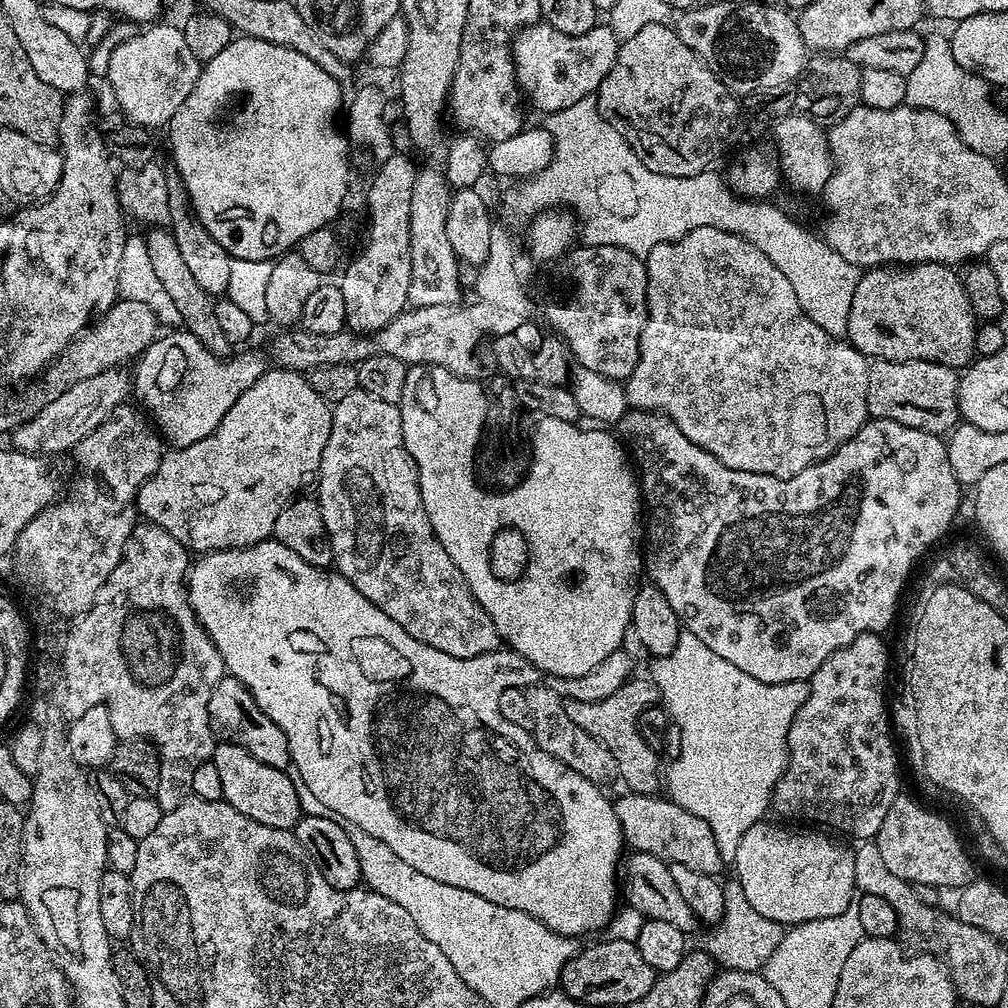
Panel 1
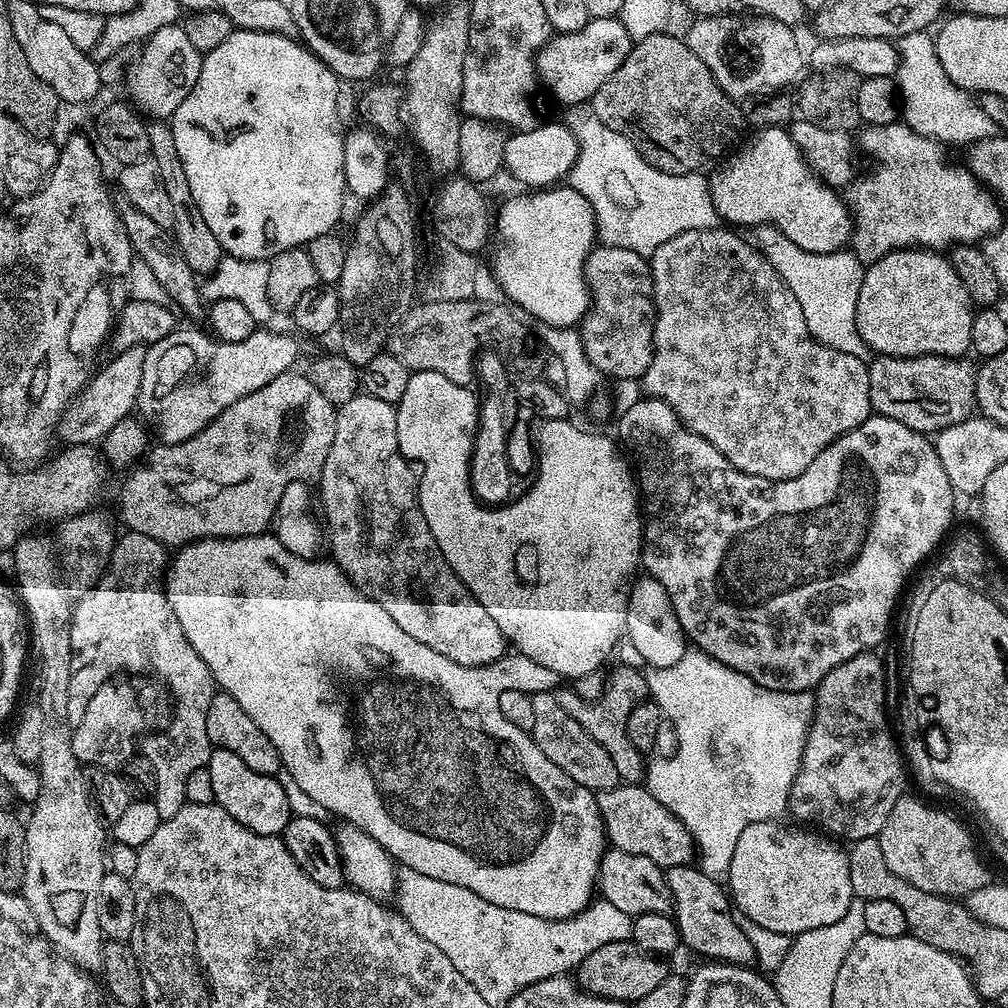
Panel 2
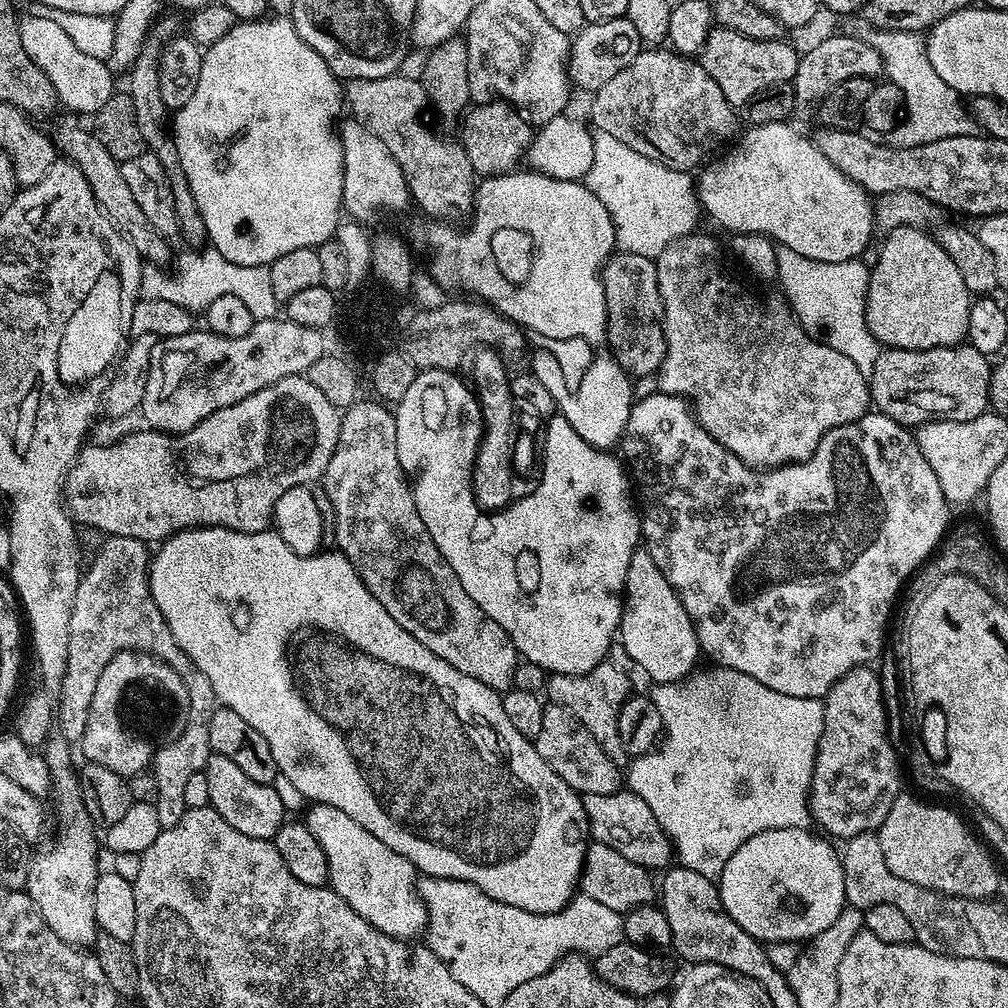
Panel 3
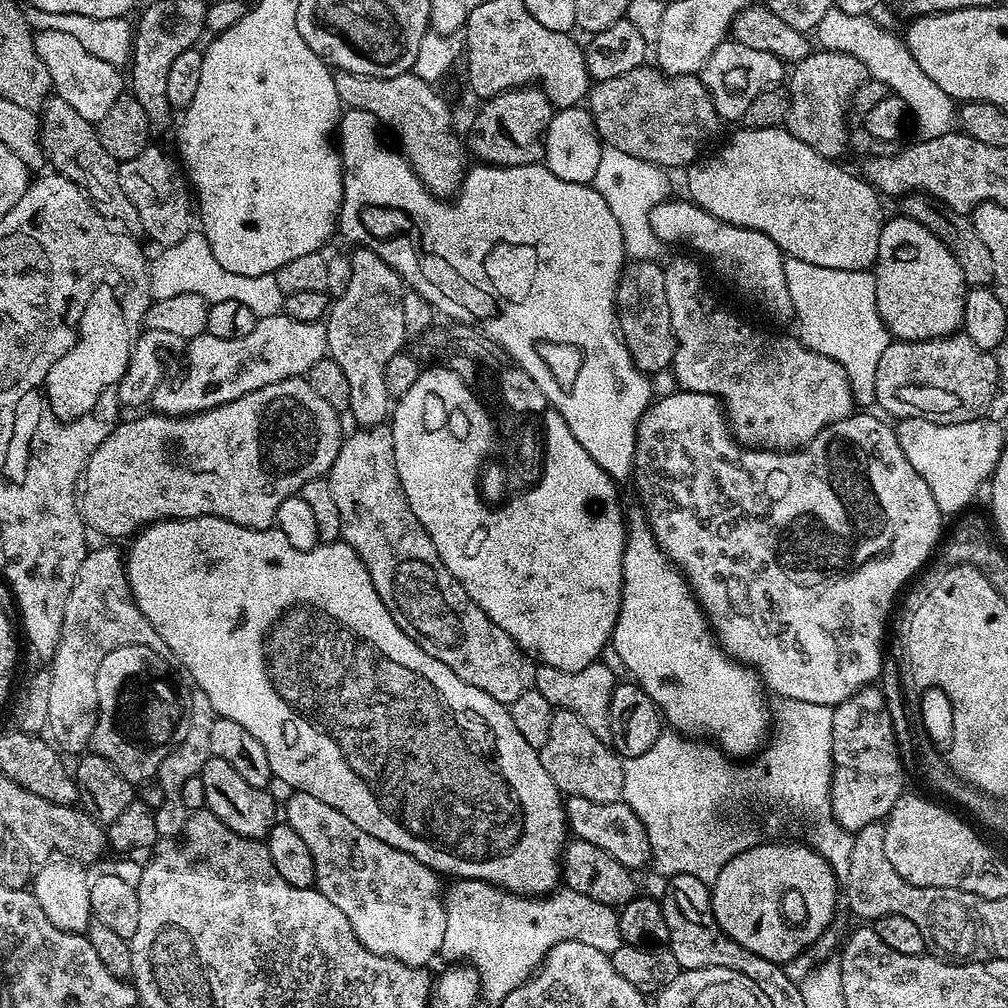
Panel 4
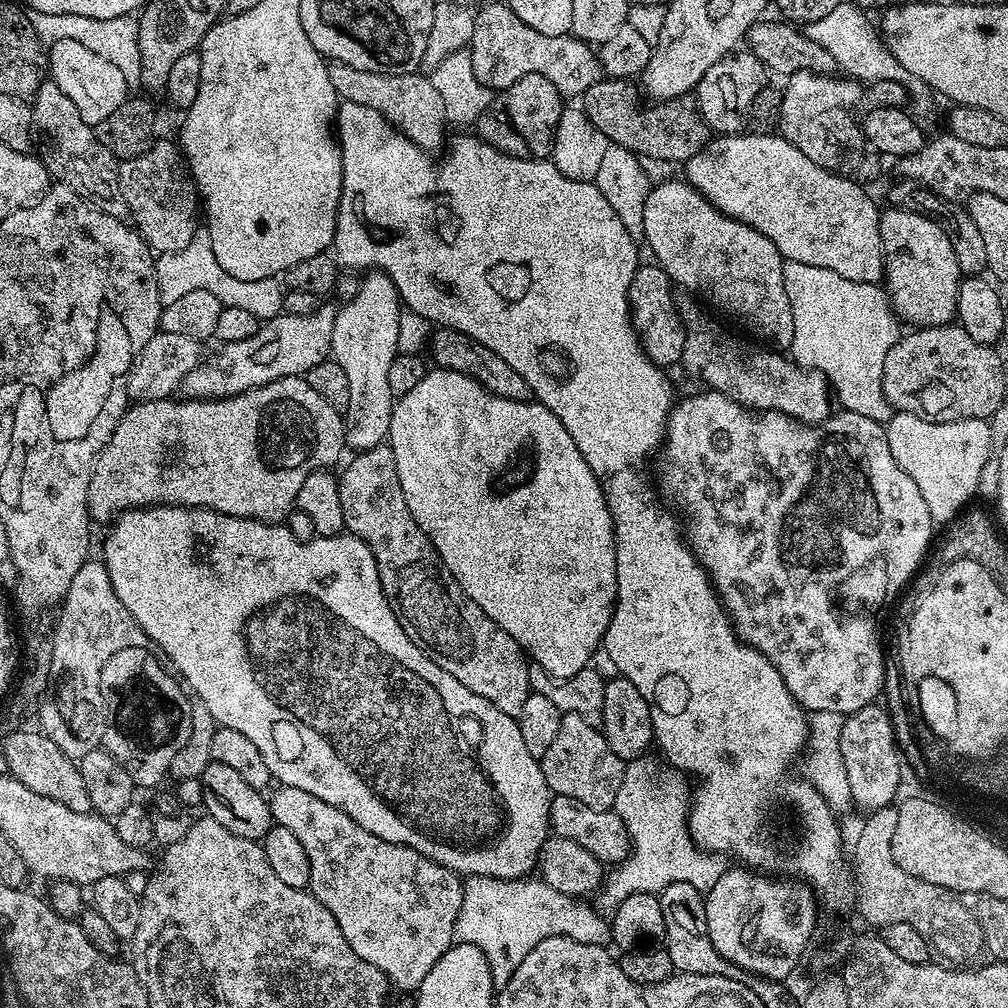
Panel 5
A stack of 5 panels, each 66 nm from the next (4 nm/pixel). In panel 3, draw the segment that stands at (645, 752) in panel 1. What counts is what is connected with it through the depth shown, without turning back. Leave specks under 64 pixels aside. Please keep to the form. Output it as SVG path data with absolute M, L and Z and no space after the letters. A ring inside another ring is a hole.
M611 662L594 666L594 670L577 676L553 672L546 680L547 699L551 703L562 706L570 714L574 714L574 718L578 718L578 722L582 722L582 726L586 726L586 730L590 730L594 742L598 742L598 746L602 746L602 750L606 750L606 754L610 754L614 763L621 766L627 765L630 757L618 738L616 723L622 706L633 691L631 688L632 684L628 681L627 674L618 665L611 664Z

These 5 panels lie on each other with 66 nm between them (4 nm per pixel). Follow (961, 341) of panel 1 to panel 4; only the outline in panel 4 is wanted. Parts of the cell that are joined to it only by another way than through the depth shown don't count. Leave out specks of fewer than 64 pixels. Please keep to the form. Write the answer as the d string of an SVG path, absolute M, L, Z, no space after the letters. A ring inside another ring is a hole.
M896 214L896 217L885 219L880 237L878 238L878 254L874 265L874 275L876 278L876 301L878 302L878 314L882 318L882 322L888 328L889 337L898 340L933 340L934 338L942 338L959 333L964 327L964 307L966 306L966 294L969 285L964 280L962 274L962 266L958 266L958 262L954 258L954 254L950 254L950 250L938 238L934 238L934 234L930 234L930 230L926 230L926 226L922 226L917 220L911 216Z

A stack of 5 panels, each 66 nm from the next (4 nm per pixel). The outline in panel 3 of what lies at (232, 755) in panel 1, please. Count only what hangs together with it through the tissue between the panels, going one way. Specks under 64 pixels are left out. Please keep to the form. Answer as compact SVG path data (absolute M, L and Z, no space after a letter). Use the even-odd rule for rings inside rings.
M213 752L204 767L206 782L210 785L210 806L234 826L241 834L250 834L250 838L272 840L279 828L286 822L284 816L284 800L271 784L254 782L230 758L222 758L222 754Z

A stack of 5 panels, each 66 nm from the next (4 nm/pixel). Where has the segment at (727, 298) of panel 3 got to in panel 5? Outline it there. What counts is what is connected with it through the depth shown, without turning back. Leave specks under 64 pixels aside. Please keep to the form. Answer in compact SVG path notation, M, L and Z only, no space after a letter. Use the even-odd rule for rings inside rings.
M681 299L678 307L680 322L684 325L682 368L690 375L697 376L704 383L701 385L734 398L734 402L744 408L775 410L801 422L822 421L833 411L830 385L822 373L800 367L783 351L773 350L768 346L755 348L754 345L731 336L718 321L711 320L692 300Z

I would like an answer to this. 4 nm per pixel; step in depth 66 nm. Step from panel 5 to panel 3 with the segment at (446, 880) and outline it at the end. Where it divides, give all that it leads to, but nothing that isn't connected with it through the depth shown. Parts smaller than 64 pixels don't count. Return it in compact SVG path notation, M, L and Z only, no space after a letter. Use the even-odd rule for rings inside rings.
M313 803L312 808L306 817L306 823L310 834L318 838L318 846L322 846L322 854L326 854L326 866L328 867L328 884L333 892L337 892L343 900L351 906L366 922L370 922L382 934L393 936L396 940L405 942L411 941L411 936L416 936L425 931L428 926L428 911L420 897L418 887L418 873L416 867L402 854L397 854L395 850L390 850L386 842L379 838L374 838L370 830L358 826L354 818L347 814L342 814L342 810L334 810L334 806Z

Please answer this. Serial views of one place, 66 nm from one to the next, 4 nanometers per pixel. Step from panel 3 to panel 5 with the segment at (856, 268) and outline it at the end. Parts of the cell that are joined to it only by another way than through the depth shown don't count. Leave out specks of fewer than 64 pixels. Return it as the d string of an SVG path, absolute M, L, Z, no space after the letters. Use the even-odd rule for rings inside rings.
M793 260L784 261L784 281L790 310L794 310L791 359L802 368L822 373L838 404L840 399L843 411L881 422L891 420L894 409L882 390L882 368L890 346L900 339L902 328L885 289L880 284L850 282L842 274L834 274L834 270Z

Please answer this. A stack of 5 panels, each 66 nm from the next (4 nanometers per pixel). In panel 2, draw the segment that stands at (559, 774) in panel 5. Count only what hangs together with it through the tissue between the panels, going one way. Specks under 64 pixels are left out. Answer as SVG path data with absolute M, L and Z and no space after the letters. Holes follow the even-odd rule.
M555 691L534 693L531 698L534 702L534 730L530 735L538 750L542 750L542 754L546 754L546 758L550 758L558 770L566 770L566 774L578 782L578 786L586 786L594 793L609 792L621 783L610 754L606 754L606 750L602 750L602 746L598 746L598 742L594 742L594 738L590 738L590 734L586 734L586 730L582 730L582 726L578 726L578 722L574 722L566 710L562 710L562 706L558 706Z

